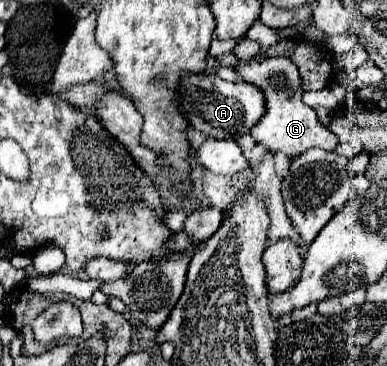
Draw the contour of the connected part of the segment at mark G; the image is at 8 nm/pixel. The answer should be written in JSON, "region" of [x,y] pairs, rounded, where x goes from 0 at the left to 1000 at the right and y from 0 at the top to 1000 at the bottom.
{"region":[[[661,153],[646,164],[625,164],[610,186],[610,202],[677,246],[682,273],[693,279],[693,301],[682,306],[682,322],[651,344],[646,366],[661,388],[672,388],[687,410],[729,410],[739,426],[760,432],[780,415],[791,415],[806,399],[822,399],[832,410],[863,410],[873,393],[873,377],[822,333],[811,295],[791,290],[780,279],[780,213],[765,191],[765,180],[744,158],[703,158],[703,153]]]}

